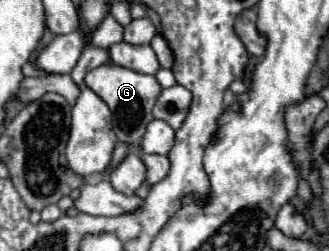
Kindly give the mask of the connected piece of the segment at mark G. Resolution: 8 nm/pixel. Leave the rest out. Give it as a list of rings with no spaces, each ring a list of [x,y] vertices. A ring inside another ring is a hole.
[[[104,64],[104,66],[88,72],[84,82],[90,90],[94,90],[94,94],[98,94],[108,104],[108,108],[114,116],[112,124],[114,124],[116,140],[130,146],[130,150],[140,152],[142,138],[146,134],[146,126],[154,120],[152,108],[154,108],[154,104],[162,92],[156,78],[150,74],[138,74],[138,72],[132,72],[128,68],[120,68],[114,64]]]

